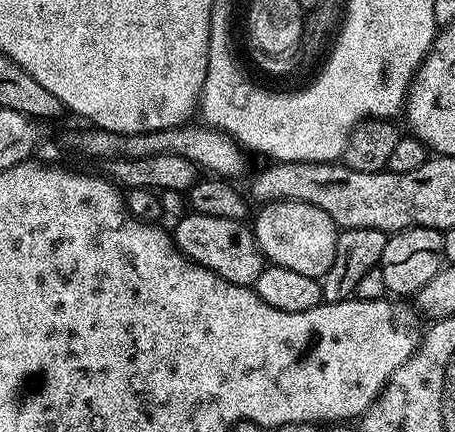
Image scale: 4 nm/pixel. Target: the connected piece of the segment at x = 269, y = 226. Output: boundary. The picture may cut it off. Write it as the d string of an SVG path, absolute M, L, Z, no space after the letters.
M268 202L258 209L253 233L264 259L272 266L290 268L300 276L323 279L325 272L329 272L329 264L333 264L333 252L337 252L340 227L334 220L321 208L300 202Z

